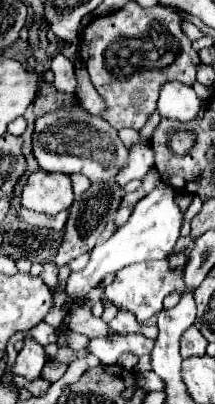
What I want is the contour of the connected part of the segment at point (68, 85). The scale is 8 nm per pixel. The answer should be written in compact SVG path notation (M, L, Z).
M55 54L51 60L51 70L55 74L55 80L53 80L55 88L59 92L73 94L75 92L75 66L73 66L73 62L61 54Z

